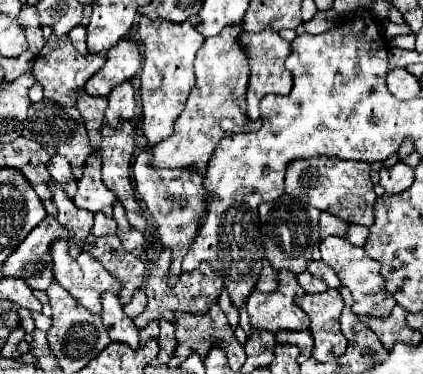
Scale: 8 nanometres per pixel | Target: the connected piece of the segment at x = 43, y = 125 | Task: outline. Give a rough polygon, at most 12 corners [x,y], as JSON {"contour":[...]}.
{"contour":[[35,103],[23,135],[83,173],[93,153],[77,107]]}

